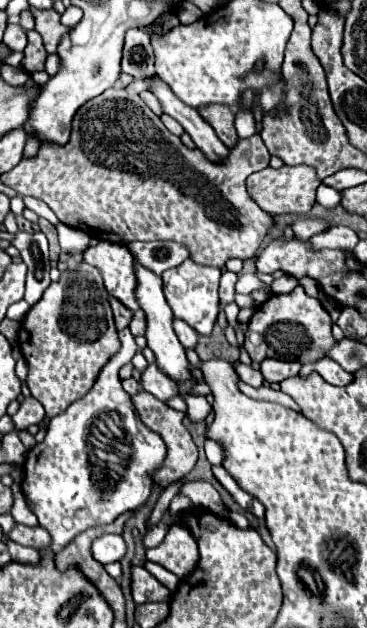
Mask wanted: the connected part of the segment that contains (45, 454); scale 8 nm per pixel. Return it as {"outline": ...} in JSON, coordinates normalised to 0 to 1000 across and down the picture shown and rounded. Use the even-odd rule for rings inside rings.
{"outline":[[[338,524],[322,533],[322,540],[327,540],[327,556],[283,581],[256,616],[229,632],[202,639],[174,658],[153,661],[136,670],[120,702],[76,718],[76,728],[65,737],[60,782],[65,782],[71,804],[104,823],[109,839],[136,849],[142,855],[136,877],[147,881],[180,871],[218,846],[234,846],[240,839],[262,839],[278,833],[305,833],[305,826],[316,826],[327,817],[381,807],[409,791],[409,782],[420,775],[403,753],[420,750],[447,734],[447,725],[452,725],[447,702],[425,689],[403,686],[392,674],[381,674],[371,651],[360,648],[354,629],[332,619],[332,610],[322,600],[322,588],[354,578],[376,559],[368,538],[349,524]],[[300,654],[316,654],[327,661],[332,686],[360,712],[360,725],[332,753],[322,753],[316,747],[300,747],[294,737],[283,740],[272,737],[267,744],[262,737],[245,734],[245,721],[251,721],[251,712],[240,705],[245,683],[262,664]]]}

